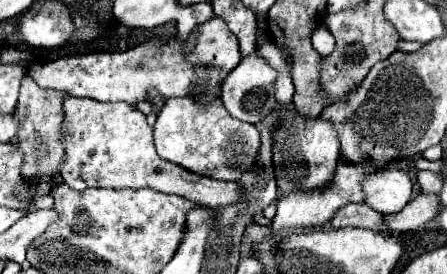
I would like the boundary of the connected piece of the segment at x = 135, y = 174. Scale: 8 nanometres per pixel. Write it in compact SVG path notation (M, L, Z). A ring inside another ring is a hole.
M66 97L62 103L64 123L62 123L62 143L64 143L64 163L60 175L64 183L76 191L88 187L108 187L108 189L154 189L160 193L170 193L184 197L192 203L224 209L240 199L240 183L216 181L190 173L188 169L160 159L154 149L152 127L146 123L144 113L136 107L118 103L100 103L88 97Z

